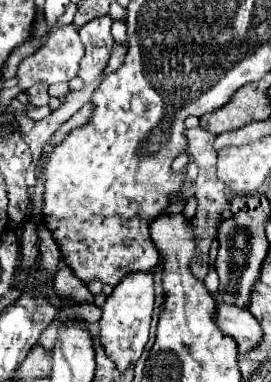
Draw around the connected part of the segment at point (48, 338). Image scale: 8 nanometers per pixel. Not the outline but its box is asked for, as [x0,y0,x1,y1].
[40,320,58,350]

